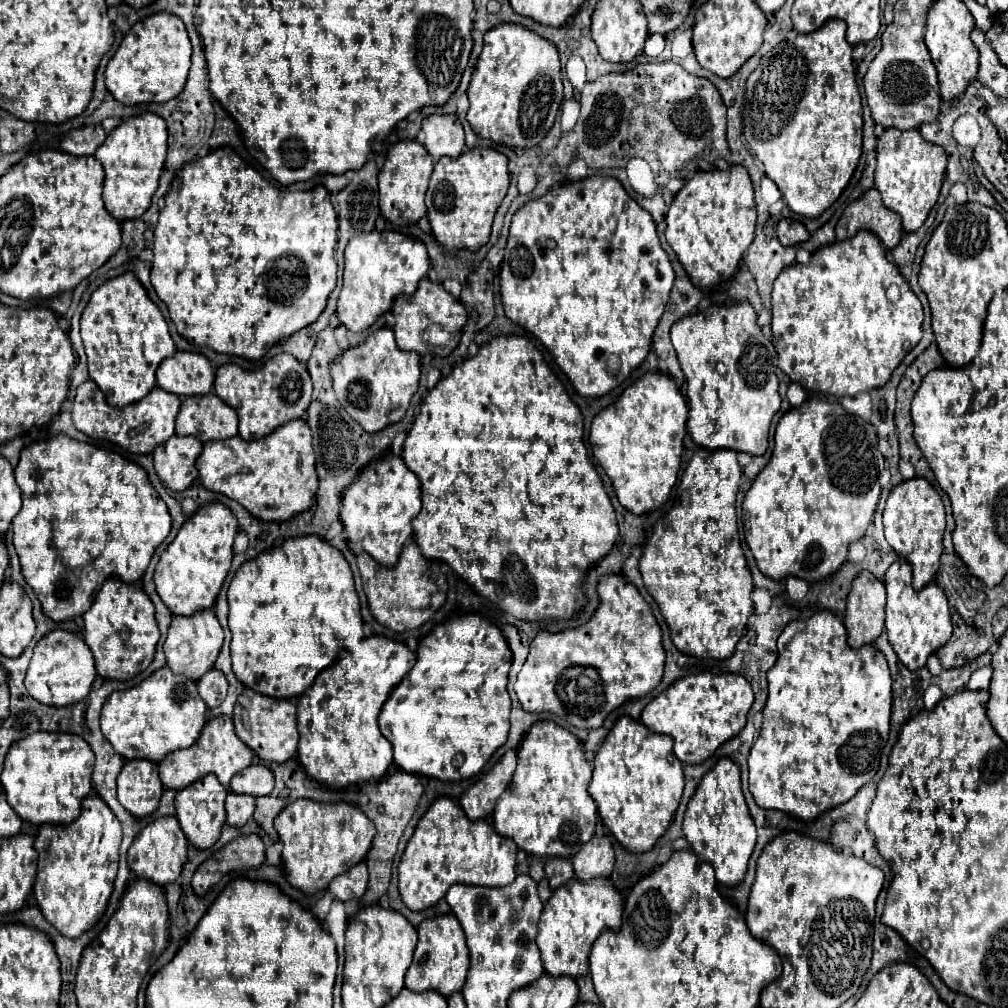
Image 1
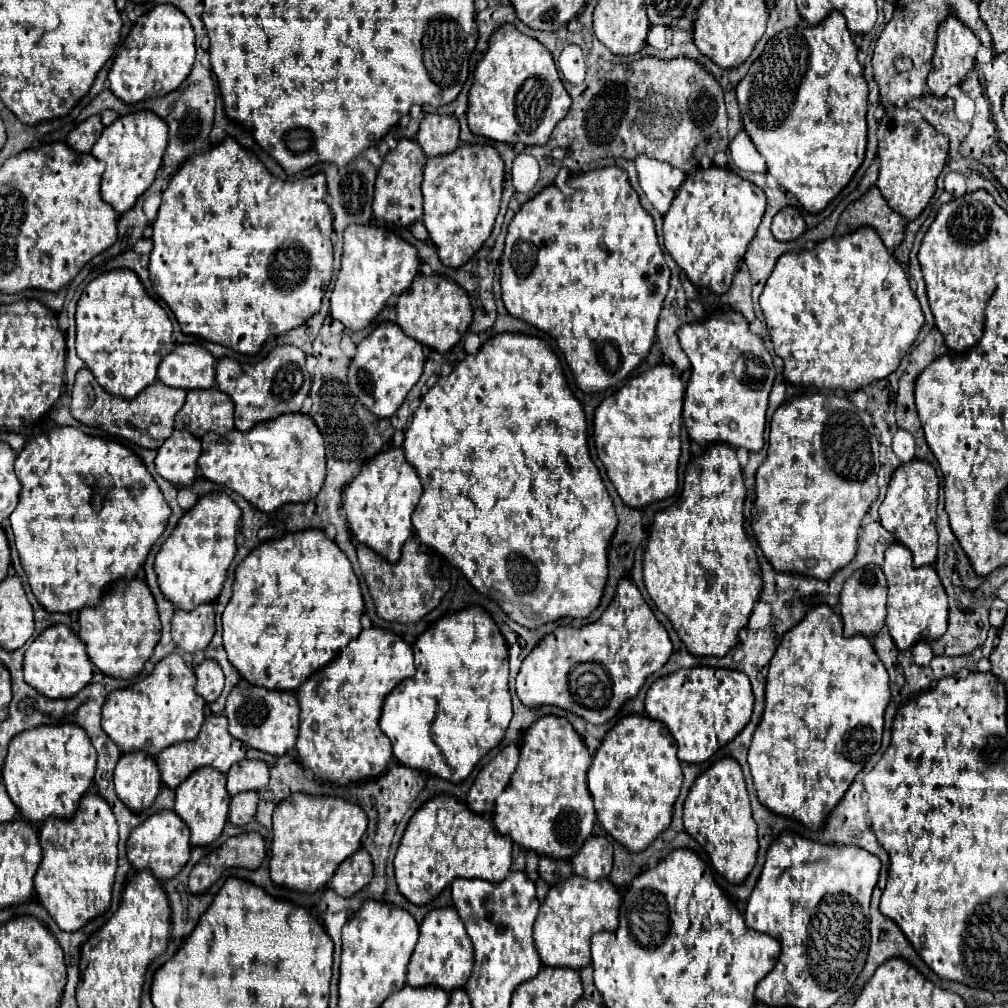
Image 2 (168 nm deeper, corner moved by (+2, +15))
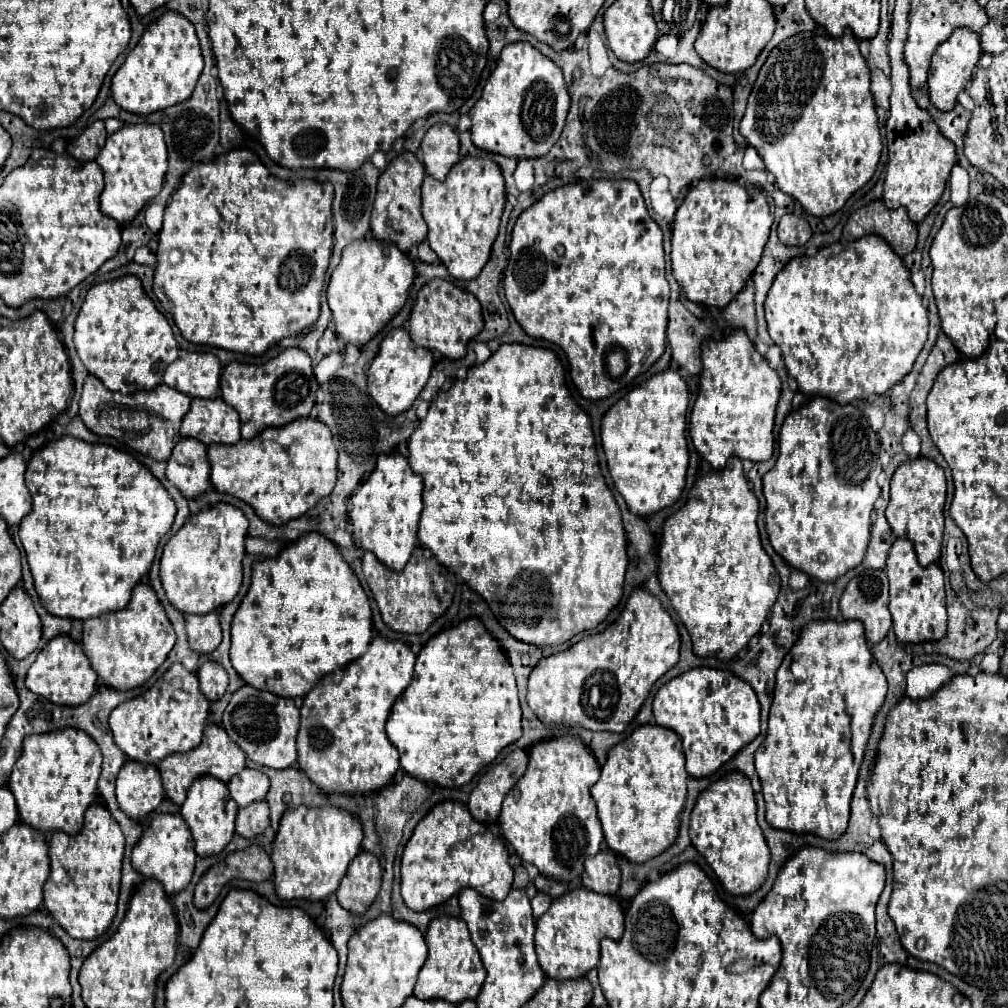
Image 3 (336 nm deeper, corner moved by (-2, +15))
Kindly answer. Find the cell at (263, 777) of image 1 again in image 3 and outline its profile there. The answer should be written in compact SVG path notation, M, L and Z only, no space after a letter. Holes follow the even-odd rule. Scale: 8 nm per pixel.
M243 769L227 783L231 797L239 807L245 807L253 801L261 801L267 795L269 781L267 775L263 775L259 769Z

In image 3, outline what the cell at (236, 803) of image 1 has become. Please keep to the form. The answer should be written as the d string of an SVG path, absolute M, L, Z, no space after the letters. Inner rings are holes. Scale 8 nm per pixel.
M255 801L247 807L241 807L235 819L235 833L251 839L261 835L269 825L269 805L267 801Z

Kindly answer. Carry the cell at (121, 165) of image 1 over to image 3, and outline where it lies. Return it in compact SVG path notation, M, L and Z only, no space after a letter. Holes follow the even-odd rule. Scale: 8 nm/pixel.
M153 123L123 125L107 137L97 159L105 173L105 189L101 193L101 211L121 223L131 221L145 203L157 197L167 173L167 145L163 131Z

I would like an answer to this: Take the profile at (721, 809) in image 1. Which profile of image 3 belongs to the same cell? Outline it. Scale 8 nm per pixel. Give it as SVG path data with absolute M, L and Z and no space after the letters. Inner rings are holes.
M731 771L729 775L721 777L719 781L711 783L699 797L697 803L691 811L691 843L697 847L701 855L705 855L707 863L713 867L715 875L723 883L725 891L731 895L747 895L753 893L753 889L759 889L767 877L767 861L769 861L769 849L767 843L763 841L763 833L757 823L757 805L755 805L755 795L751 789L751 781L741 773L741 771Z

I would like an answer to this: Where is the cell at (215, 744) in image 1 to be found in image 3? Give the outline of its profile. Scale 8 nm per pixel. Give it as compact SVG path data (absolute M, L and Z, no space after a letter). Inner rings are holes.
M211 723L211 725L205 727L203 741L201 741L199 747L195 747L191 751L185 751L185 753L171 753L157 767L159 767L161 779L163 779L165 795L173 803L181 805L185 801L185 793L187 793L187 789L189 789L189 785L193 783L195 777L213 775L213 777L217 777L217 779L227 783L235 773L239 773L245 767L245 759L247 759L247 755L239 749L239 745L233 745L233 741L227 735L227 731L223 727Z

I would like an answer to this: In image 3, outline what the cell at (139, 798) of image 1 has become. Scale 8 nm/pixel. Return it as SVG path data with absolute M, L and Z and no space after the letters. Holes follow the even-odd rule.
M127 761L123 765L117 777L117 801L131 819L141 819L155 811L163 799L165 791L155 765L143 765L139 761Z

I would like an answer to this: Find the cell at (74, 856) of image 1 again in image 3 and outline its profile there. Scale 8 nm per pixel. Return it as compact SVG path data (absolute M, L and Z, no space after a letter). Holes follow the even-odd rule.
M91 805L85 813L85 825L77 835L67 835L63 831L53 831L49 841L49 859L51 859L51 873L43 885L45 893L45 909L57 919L57 923L73 937L73 939L95 939L99 937L113 921L117 911L117 895L119 895L119 881L121 881L121 861L123 861L123 833L117 821L111 817L105 805Z

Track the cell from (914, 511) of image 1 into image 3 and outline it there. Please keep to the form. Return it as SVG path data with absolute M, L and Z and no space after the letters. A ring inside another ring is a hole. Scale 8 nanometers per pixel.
M917 457L899 465L891 479L891 501L885 511L887 521L897 537L911 539L921 565L937 563L941 555L941 539L943 539L943 505L945 505L947 485L943 469L927 459Z

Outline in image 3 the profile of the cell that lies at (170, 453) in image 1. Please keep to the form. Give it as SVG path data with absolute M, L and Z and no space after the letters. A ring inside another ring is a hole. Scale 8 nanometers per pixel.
M191 437L177 441L171 457L167 459L167 479L187 499L201 495L209 485L207 447L199 439Z

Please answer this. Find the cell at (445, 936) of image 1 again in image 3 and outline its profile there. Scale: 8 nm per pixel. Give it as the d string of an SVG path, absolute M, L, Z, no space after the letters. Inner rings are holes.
M449 915L433 919L425 933L425 943L429 947L429 957L419 971L415 983L415 995L419 999L445 999L455 1005L465 999L475 999L485 981L485 969L469 937L469 929L465 921Z

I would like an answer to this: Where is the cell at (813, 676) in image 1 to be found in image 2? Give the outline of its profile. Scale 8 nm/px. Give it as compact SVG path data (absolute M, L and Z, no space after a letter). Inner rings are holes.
M817 605L811 609L799 625L783 635L771 659L765 711L749 747L749 765L761 805L807 827L815 827L815 831L823 829L825 819L843 799L855 775L881 747L883 711L889 699L889 675L875 655L871 641L863 635L845 639L843 621L831 607Z

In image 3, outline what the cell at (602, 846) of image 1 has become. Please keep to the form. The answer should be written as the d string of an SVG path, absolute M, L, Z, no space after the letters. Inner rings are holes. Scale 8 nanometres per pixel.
M605 849L599 851L595 857L589 857L589 861L585 861L585 871L581 875L581 881L591 891L615 895L621 881L617 855L611 849Z

